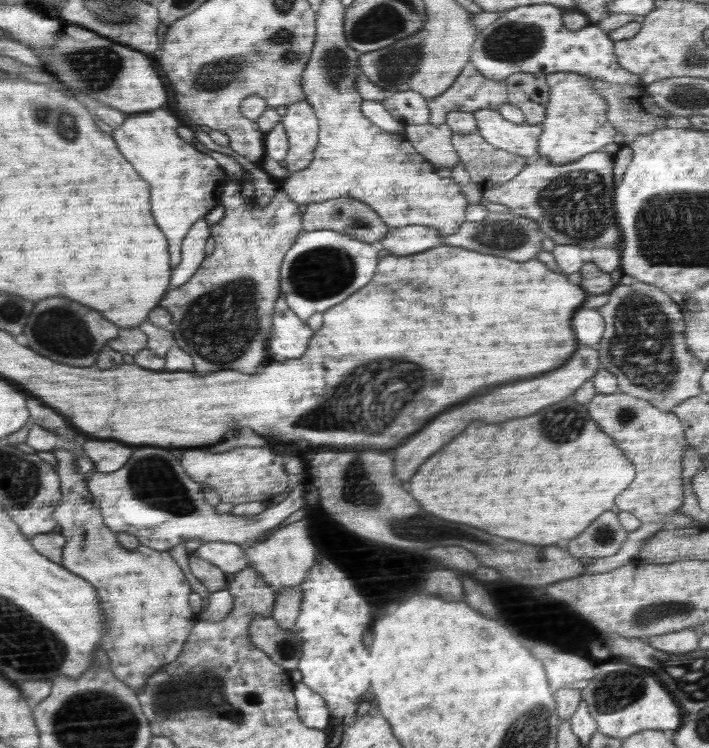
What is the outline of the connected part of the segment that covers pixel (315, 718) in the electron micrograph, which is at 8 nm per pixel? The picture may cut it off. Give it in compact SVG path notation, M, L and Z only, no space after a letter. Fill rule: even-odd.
M302 682L295 683L293 693L296 699L296 713L300 721L308 728L324 730L330 721L330 712L326 708L324 698Z

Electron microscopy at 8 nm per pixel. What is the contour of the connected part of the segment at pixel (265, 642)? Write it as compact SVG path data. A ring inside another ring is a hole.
M258 616L250 620L250 640L286 670L297 668L302 658L302 638L293 629L280 628L271 616Z

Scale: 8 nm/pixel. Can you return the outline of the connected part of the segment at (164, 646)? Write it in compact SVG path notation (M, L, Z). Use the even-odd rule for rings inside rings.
M62 448L50 452L54 453L58 461L56 472L62 494L62 501L52 515L62 529L59 534L66 538L66 545L62 549L61 565L86 579L98 591L101 606L107 616L104 620L106 636L102 638L102 646L108 656L108 669L122 684L130 686L138 693L154 672L158 672L160 668L174 662L180 656L194 623L198 621L198 617L189 606L188 596L192 592L190 582L168 551L160 552L143 545L134 549L123 548L117 540L117 534L104 524L99 509L91 502L87 491L88 475L76 473L76 464L74 464L76 455L71 450Z

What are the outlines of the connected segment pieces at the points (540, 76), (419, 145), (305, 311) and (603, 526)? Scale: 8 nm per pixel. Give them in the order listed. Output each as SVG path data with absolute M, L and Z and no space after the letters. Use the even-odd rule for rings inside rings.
M516 72L506 82L507 102L518 106L530 125L542 123L548 106L548 83L543 72Z
M429 123L408 125L405 137L436 168L452 168L460 162L459 154L452 144L452 130L446 125L433 126Z
M330 229L313 230L312 232L302 231L292 246L286 251L281 262L279 272L280 290L286 300L288 308L301 318L303 321L308 320L312 314L316 312L326 312L329 308L344 302L350 294L354 294L356 290L364 288L370 278L374 276L374 270L379 264L378 251L379 247L373 243L362 242L356 238L342 232L336 232Z
M604 512L598 516L580 536L571 539L565 547L572 556L584 557L588 561L613 555L627 538L618 520L618 514Z

